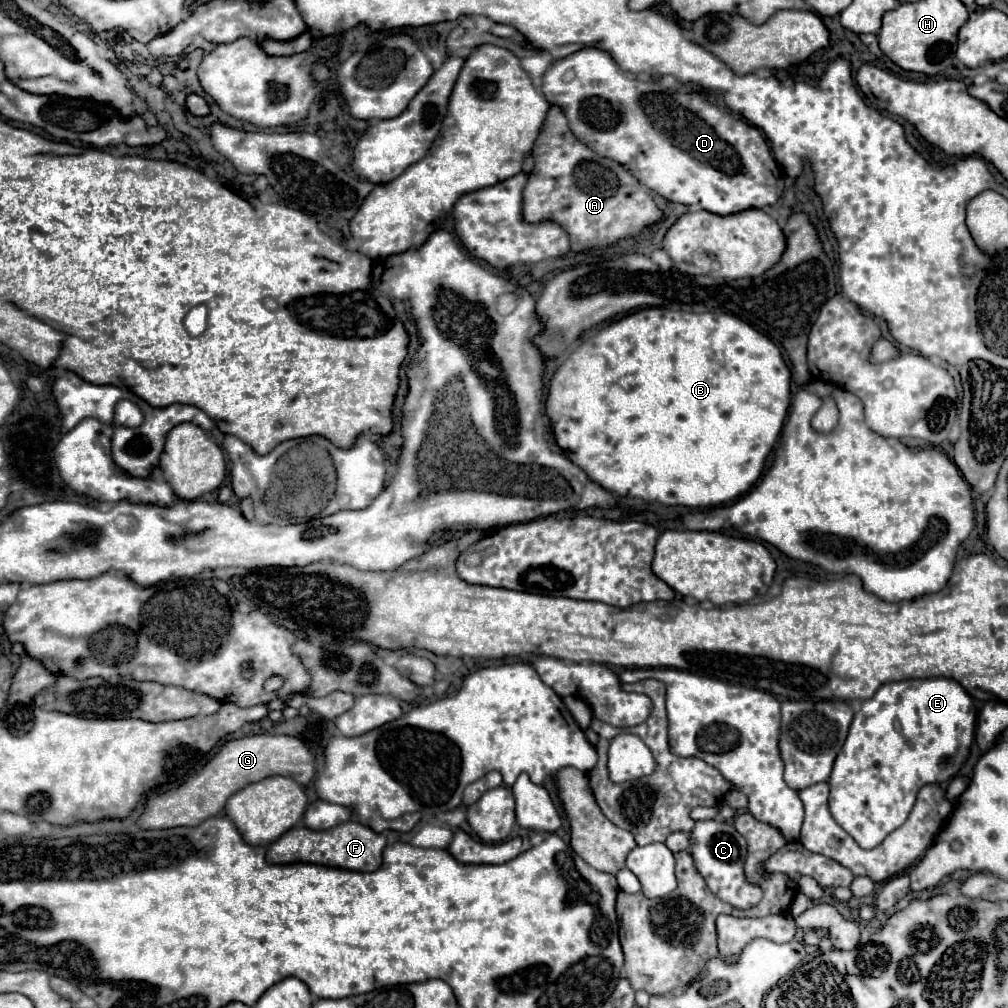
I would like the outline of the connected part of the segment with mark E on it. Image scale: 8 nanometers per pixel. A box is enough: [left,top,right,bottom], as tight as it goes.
[829,678,977,848]

